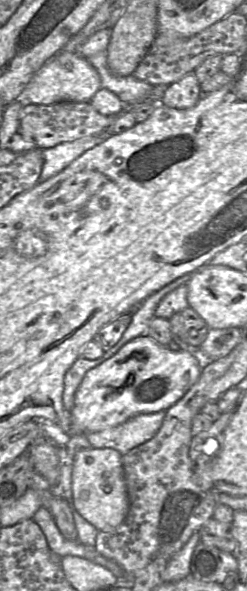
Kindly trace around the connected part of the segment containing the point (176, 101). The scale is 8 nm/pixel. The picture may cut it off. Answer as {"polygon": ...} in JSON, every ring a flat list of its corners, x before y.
{"polygon":[[191,72,164,89,160,104,176,109,189,109,197,104,201,95,200,83,195,73]]}

